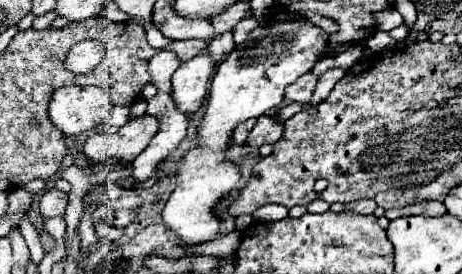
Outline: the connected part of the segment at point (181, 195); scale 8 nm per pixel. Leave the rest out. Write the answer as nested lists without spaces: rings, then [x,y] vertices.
[[[305,18],[267,26],[261,24],[219,64],[211,78],[205,116],[199,120],[197,134],[193,138],[195,146],[183,152],[177,160],[175,188],[165,200],[161,212],[167,228],[179,236],[181,248],[191,250],[219,236],[221,220],[215,216],[215,206],[237,186],[241,178],[239,166],[227,158],[235,126],[277,108],[283,100],[283,88],[313,68],[313,64],[321,58],[325,44],[327,32]]]

